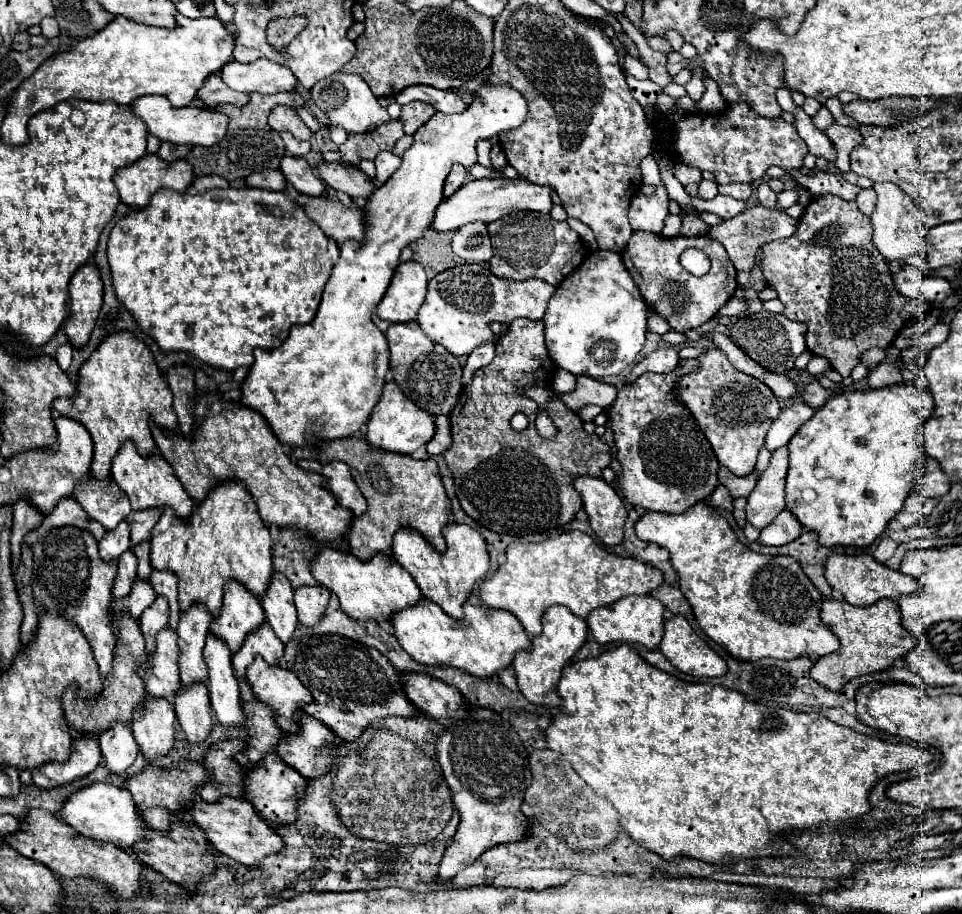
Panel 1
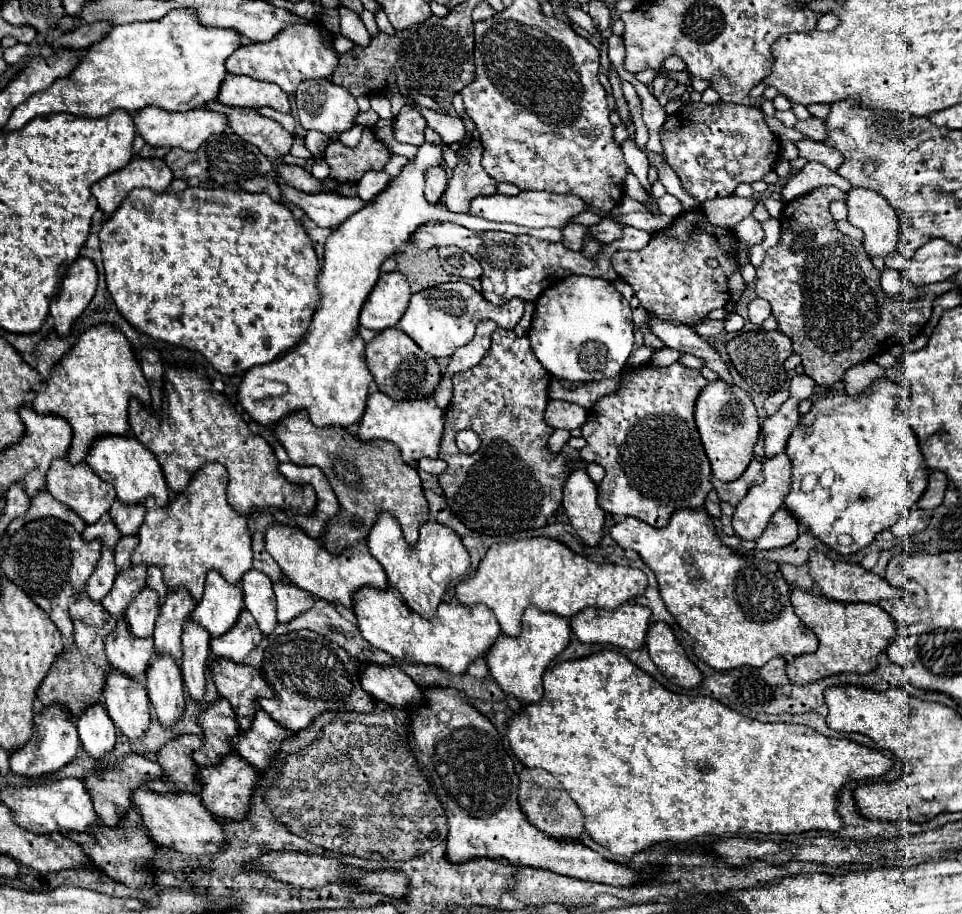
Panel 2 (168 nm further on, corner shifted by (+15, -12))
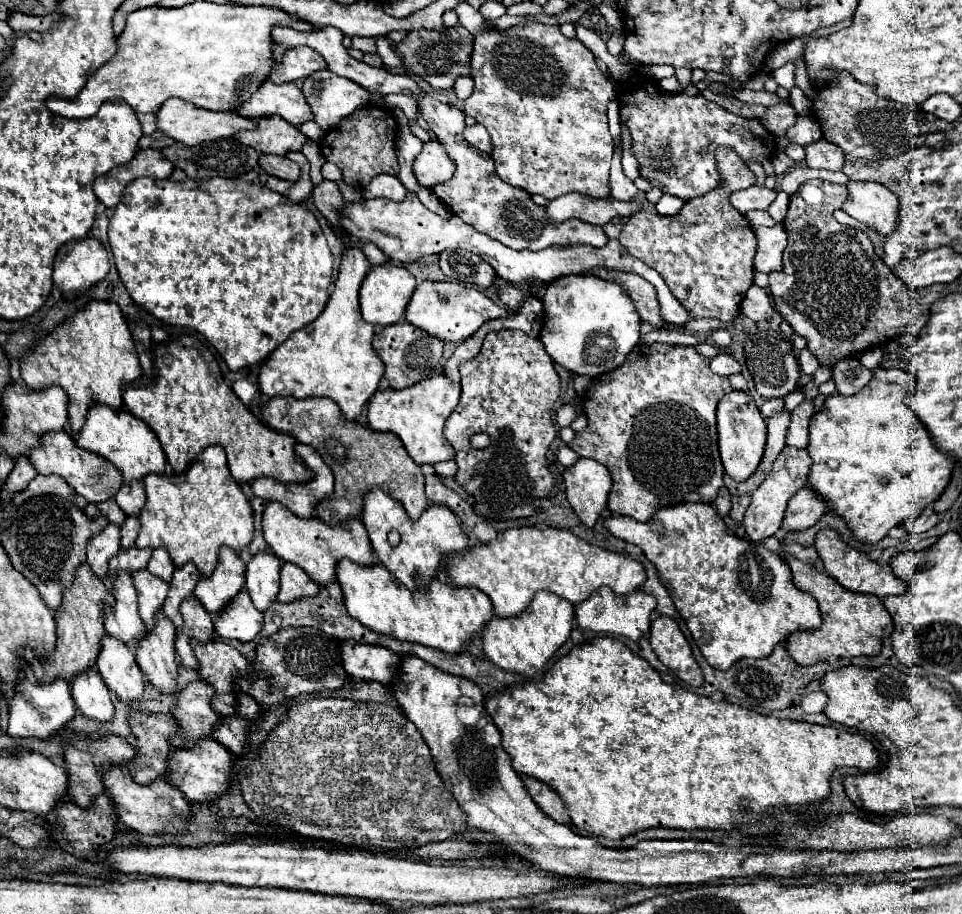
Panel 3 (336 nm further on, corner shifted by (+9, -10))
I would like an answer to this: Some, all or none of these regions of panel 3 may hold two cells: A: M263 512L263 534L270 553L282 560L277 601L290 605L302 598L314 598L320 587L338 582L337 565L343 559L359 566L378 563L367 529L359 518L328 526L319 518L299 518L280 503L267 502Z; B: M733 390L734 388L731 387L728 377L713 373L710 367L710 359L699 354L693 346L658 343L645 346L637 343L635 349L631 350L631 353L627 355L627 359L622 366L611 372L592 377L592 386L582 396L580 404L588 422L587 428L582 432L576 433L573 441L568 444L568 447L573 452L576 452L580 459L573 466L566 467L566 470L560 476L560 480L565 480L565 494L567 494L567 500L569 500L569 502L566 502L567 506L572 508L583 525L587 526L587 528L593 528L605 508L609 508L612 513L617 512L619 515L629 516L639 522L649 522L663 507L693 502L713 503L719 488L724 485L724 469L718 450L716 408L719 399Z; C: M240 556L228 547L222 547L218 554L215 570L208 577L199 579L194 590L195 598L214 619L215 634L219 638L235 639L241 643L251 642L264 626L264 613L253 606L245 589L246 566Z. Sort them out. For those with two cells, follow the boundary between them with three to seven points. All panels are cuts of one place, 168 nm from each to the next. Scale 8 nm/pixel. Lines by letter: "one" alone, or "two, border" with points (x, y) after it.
A: two, border (282, 563), (295, 563), (319, 587)
B: two, border (580, 457), (598, 461), (610, 473), (612, 486), (606, 501), (608, 507)
C: two, border (244, 589), (241, 589), (230, 600), (215, 621)

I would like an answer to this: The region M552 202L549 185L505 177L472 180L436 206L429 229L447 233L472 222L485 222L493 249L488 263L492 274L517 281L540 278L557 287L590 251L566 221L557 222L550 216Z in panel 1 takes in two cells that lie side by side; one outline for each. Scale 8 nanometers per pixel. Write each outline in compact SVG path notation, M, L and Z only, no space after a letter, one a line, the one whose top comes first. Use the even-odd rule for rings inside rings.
M505 177L494 179L477 179L458 188L450 198L444 198L434 211L429 229L440 233L459 230L472 222L494 222L503 216L520 210L550 213L553 206L551 199L551 186L533 184L530 181L516 179L509 180Z
M520 210L489 222L487 229L493 249L488 265L498 278L517 281L540 278L557 287L590 253L566 221L557 222L549 213Z

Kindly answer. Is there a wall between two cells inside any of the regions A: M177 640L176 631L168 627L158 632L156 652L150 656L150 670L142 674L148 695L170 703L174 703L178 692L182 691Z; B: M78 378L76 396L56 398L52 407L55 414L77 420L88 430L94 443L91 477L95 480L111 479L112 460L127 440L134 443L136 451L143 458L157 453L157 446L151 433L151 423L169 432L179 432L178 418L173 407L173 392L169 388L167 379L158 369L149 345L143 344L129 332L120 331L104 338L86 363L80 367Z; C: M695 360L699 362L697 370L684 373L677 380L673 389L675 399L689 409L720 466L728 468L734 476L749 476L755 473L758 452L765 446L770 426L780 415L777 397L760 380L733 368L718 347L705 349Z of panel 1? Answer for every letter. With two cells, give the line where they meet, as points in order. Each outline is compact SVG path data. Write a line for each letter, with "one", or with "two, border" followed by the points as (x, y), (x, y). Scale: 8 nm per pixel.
A: one
B: one
C: one

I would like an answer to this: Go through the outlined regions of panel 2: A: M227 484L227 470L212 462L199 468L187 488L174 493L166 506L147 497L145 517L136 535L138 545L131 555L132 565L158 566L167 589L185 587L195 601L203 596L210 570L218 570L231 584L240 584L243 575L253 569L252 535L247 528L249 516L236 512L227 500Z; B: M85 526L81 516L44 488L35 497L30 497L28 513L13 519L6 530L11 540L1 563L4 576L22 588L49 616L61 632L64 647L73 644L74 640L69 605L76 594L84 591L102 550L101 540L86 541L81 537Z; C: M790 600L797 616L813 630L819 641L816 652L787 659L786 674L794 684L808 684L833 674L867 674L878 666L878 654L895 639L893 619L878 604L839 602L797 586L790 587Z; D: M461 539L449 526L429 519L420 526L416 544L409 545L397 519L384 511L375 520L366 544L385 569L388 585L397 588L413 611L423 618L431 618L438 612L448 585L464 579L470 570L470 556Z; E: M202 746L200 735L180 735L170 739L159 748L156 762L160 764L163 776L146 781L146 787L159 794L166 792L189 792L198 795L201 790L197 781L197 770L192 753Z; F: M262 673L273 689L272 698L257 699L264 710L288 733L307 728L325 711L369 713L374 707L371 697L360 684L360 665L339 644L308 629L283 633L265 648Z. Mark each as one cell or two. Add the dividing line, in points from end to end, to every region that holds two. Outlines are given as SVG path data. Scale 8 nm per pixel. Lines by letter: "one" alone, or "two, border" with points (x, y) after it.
A: one
B: two, border (79, 533), (67, 521), (48, 515), (26, 521), (10, 537)
C: one
D: one
E: one
F: one

